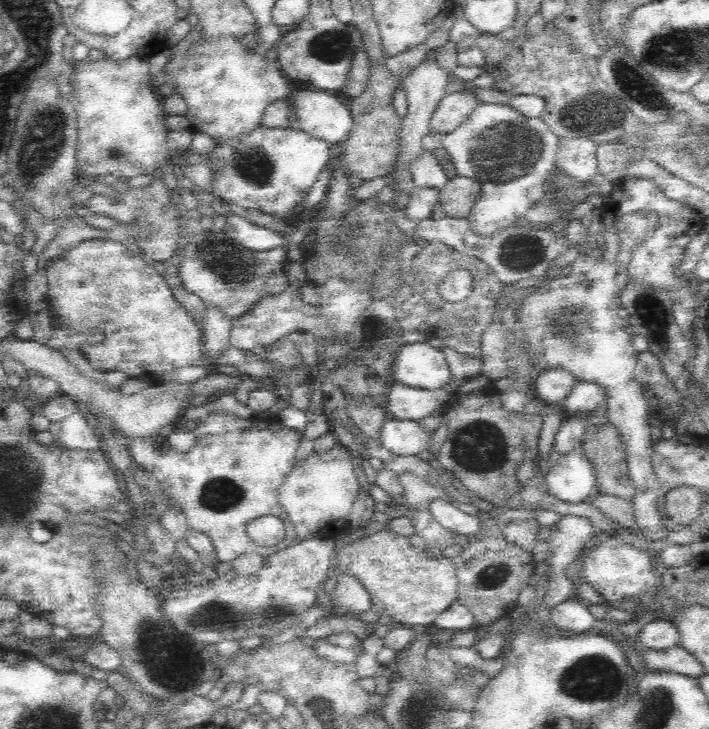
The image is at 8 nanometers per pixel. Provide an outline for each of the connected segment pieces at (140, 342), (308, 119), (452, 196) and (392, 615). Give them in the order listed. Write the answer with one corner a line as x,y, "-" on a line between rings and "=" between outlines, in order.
84,240
76,244
70,252
62,258
52,260
48,266
48,298
56,320
64,316
68,326
78,332
104,332
102,352
86,352
80,350
84,358
88,358
90,366
98,368
100,372
120,370
126,372
130,378
142,378
150,384
164,382
166,374
182,368
182,366
200,366
206,364
204,352
204,332
196,326
194,316
186,312
186,308
174,298
174,290
168,286
164,276
146,260
142,254
132,254
122,242
116,240
=
298,90
290,92
288,100
296,108
300,128
310,132
312,138
330,142
336,150
344,144
354,118
348,108
348,102
338,94
318,92
318,90
=
438,148
434,150
434,156
438,156
442,168
446,170
446,176
450,178
444,188
440,190
440,204
442,204
442,210
446,216
452,216
452,218
460,218
460,220
468,220
472,208
474,208
474,202
478,200
482,188
480,188
480,182
478,180
472,180
472,178
462,178
456,174
456,168
448,156
448,152
444,148
=
384,528
376,534
358,538
340,548
338,572
356,576
370,592
372,610
390,622
404,626
426,626
438,620
458,600
458,574
452,558
436,558
430,552
420,552
410,546
410,538

